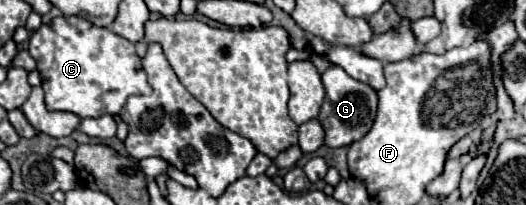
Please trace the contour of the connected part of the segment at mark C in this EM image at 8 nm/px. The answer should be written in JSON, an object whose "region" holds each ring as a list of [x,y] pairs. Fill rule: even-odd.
{"region":[[[59,16],[35,30],[29,38],[29,54],[37,60],[37,70],[41,74],[41,86],[45,90],[45,102],[49,110],[73,112],[79,118],[97,118],[103,114],[115,116],[127,98],[151,92],[141,60],[135,54],[135,44],[79,16]]]}

